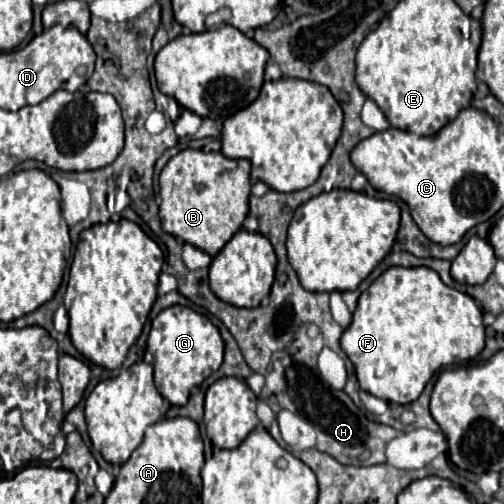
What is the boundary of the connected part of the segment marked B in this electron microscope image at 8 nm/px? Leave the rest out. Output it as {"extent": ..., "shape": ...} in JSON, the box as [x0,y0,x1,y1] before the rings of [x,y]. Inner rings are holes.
{"extent":[159,149,251,257],"shape":[[[183,149],[181,153],[177,153],[173,159],[169,159],[159,177],[159,195],[161,195],[159,217],[163,229],[173,237],[191,243],[209,253],[211,257],[215,257],[223,249],[223,245],[241,229],[243,219],[247,217],[251,195],[249,171],[251,163],[247,159],[229,159],[221,151],[205,153],[201,149]]]}

